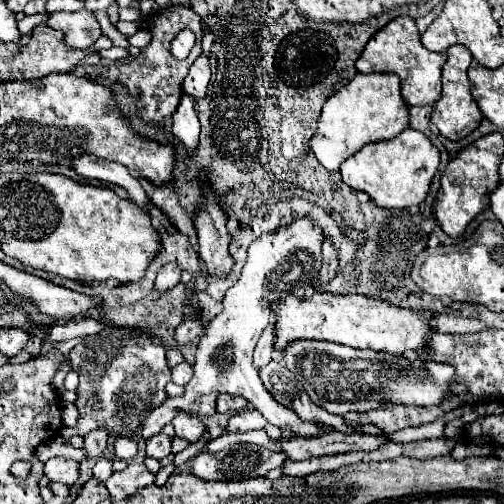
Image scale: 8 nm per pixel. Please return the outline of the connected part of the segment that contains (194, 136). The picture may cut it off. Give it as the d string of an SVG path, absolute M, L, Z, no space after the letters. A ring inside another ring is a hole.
M181 94L181 104L177 106L177 112L173 112L171 130L185 144L185 148L189 152L197 148L199 120L197 120L197 112L195 112L195 102L187 94Z

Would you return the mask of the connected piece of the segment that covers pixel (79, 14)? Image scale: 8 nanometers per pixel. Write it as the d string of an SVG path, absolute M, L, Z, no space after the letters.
M89 10L55 12L47 24L65 34L65 44L69 44L69 48L91 48L101 36L99 22Z

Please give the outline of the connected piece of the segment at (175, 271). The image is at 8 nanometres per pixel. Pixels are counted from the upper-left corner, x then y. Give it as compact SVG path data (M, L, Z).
M165 264L163 270L157 274L153 288L155 288L157 292L173 290L173 288L179 284L179 278L181 278L181 268L179 268L177 264Z

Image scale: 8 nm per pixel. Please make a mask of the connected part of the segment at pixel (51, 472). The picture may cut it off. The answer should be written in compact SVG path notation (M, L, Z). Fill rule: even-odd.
M51 458L43 466L43 474L49 480L57 480L71 486L79 478L79 462L65 460L65 458Z

